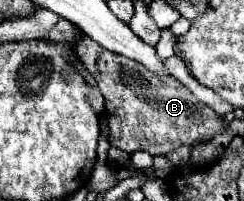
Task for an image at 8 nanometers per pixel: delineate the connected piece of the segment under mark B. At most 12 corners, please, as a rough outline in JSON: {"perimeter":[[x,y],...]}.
{"perimeter":[[108,50],[110,144],[152,156],[212,140],[224,116]]}

